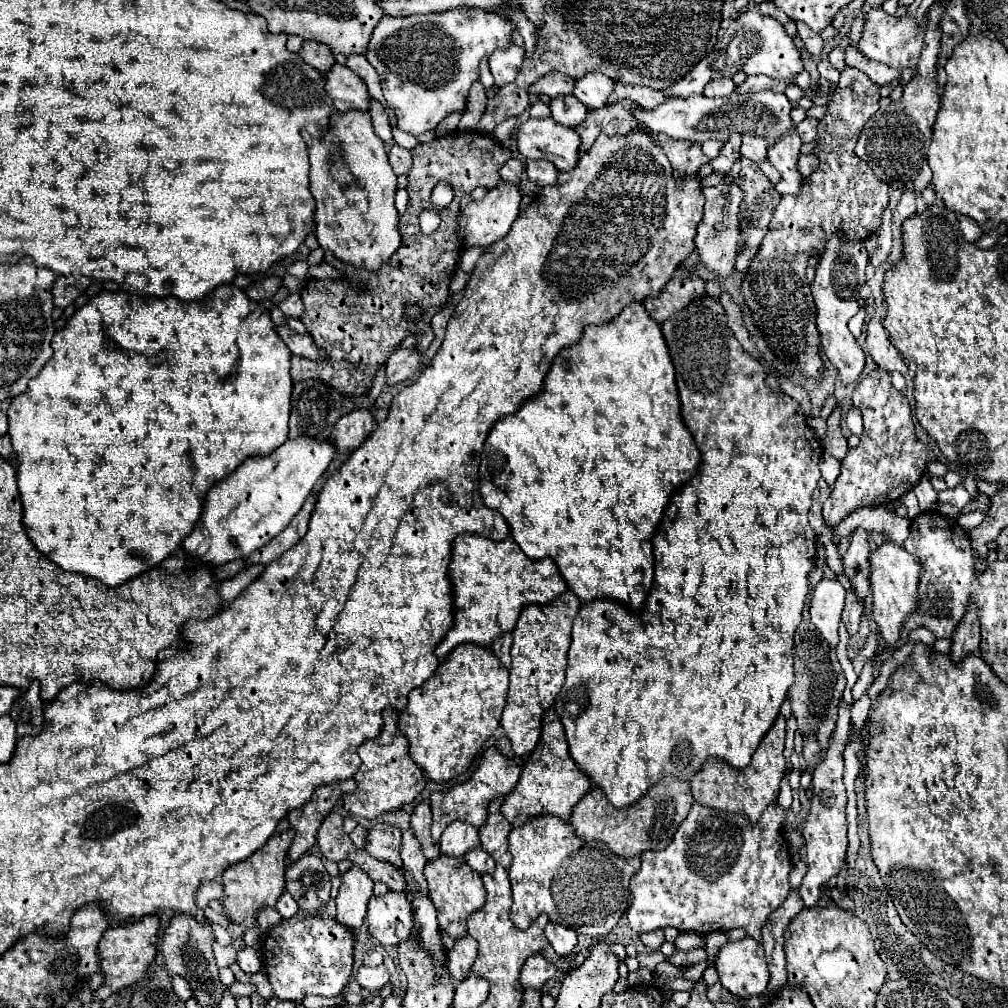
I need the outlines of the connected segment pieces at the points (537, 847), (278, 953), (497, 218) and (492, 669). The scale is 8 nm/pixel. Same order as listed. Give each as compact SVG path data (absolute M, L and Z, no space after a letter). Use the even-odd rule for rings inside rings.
M539 815L541 819L529 819L525 825L515 827L509 833L509 853L513 855L513 863L509 869L509 881L513 889L513 907L511 921L519 929L527 929L533 919L541 913L549 915L551 923L559 923L563 927L571 927L573 931L589 937L605 937L625 913L625 895L629 901L629 879L639 869L639 857L619 857L611 853L611 849L601 841L585 843L581 841L569 823L563 823L553 815Z
M301 915L283 919L271 927L263 939L263 961L273 997L279 1001L301 1003L309 995L337 997L353 973L355 933L329 915Z
M501 183L499 187L487 191L487 195L481 201L471 201L465 209L461 209L461 215L457 217L457 229L461 235L461 241L467 247L489 247L491 243L503 239L513 221L519 217L519 203L521 203L521 193L515 185Z
M463 643L463 645L455 647L443 659L443 663L439 663L435 675L431 679L427 679L427 683L423 683L421 687L417 687L409 693L409 703L399 715L399 729L409 739L411 757L425 771L425 775L429 779L441 783L441 781L449 781L469 769L475 755L483 749L487 739L499 727L501 713L505 707L507 687L509 687L509 671L493 653L489 653L487 647L481 647L475 643Z

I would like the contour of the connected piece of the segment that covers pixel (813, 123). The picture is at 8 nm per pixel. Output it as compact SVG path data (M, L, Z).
M805 117L795 129L803 143L813 143L817 139L817 119L813 117Z

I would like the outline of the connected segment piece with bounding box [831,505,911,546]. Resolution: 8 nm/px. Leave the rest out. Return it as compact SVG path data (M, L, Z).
M879 505L879 507L861 507L838 524L831 540L835 545L838 545L842 538L849 536L850 532L861 527L865 531L883 533L883 535L887 535L887 539L891 539L894 543L902 546L909 536L909 525L911 526L910 519L893 515L883 505Z

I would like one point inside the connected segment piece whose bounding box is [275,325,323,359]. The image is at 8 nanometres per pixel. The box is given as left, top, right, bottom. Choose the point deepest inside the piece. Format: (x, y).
(298, 344)

